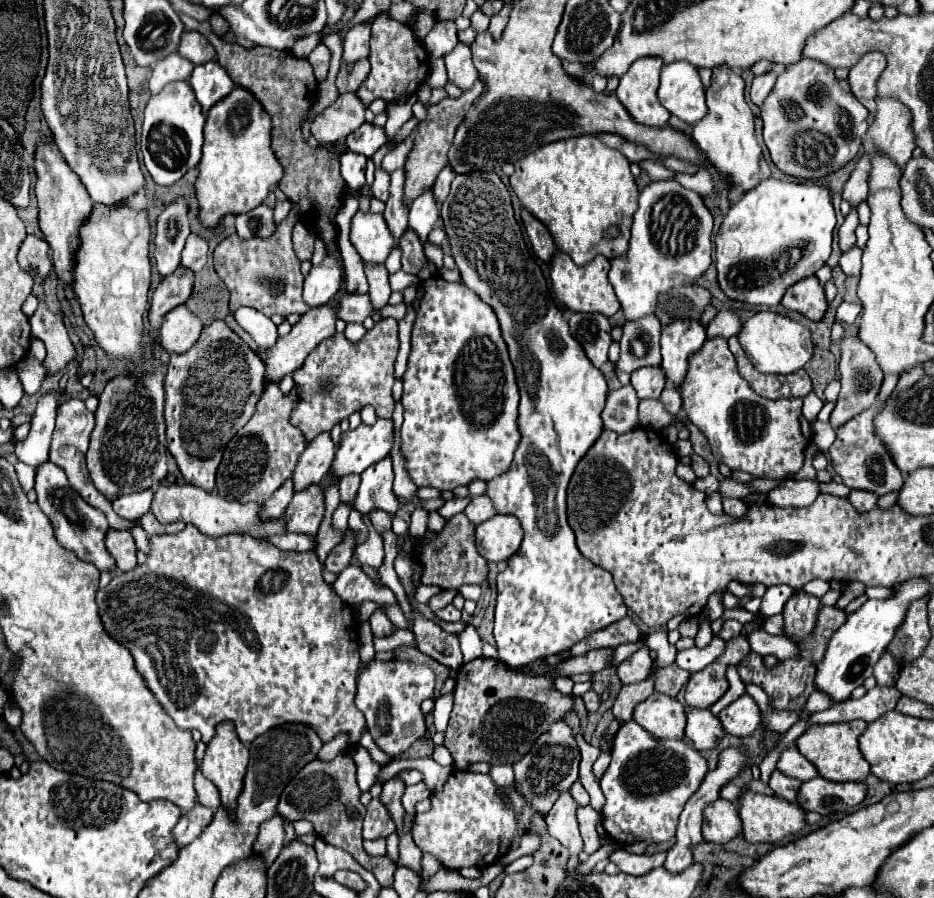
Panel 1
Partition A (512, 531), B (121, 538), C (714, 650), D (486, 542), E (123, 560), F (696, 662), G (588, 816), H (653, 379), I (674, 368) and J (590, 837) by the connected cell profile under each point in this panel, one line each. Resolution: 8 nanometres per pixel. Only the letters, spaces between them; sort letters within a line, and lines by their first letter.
A D
B E
C F
G J
H
I

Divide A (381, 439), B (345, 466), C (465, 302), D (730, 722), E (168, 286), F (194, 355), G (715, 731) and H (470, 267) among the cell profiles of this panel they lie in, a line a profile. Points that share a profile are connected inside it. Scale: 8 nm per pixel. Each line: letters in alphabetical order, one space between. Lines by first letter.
A B
C
D
E
F
G
H

